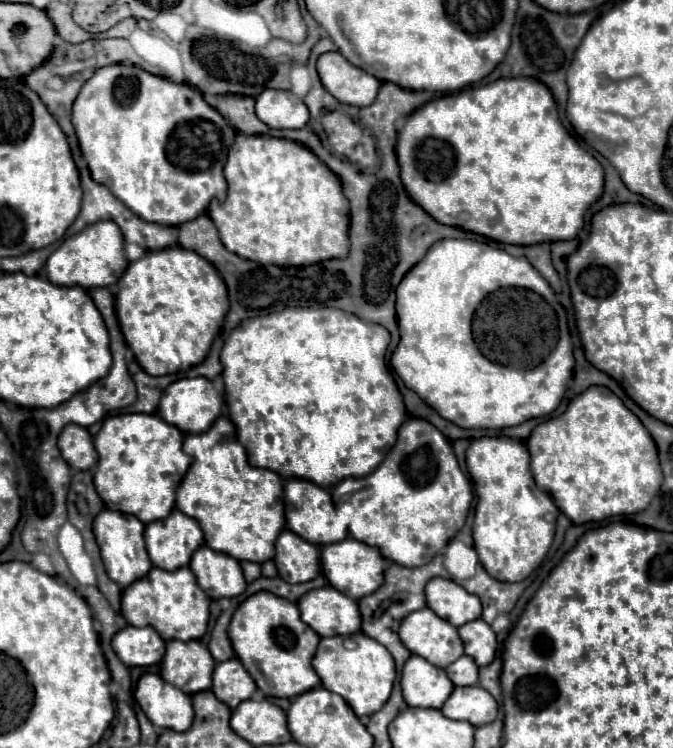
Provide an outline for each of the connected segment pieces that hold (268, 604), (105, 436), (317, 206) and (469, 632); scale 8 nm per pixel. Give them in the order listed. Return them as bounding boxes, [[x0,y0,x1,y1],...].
[[228,591,320,699],[94,413,192,523],[208,135,350,267],[458,619,498,667]]

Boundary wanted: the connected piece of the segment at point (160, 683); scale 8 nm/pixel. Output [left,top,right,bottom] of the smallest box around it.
[134,675,194,731]

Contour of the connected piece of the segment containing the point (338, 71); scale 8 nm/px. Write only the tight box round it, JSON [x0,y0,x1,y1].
[316,51,382,105]

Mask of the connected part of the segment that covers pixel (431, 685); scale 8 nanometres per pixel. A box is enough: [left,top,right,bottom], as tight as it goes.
[402,655,454,709]

